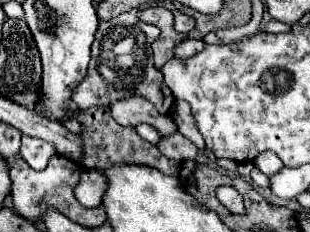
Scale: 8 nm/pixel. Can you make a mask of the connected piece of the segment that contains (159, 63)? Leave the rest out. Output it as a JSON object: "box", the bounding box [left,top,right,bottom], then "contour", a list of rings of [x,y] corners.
{"box":[152,40,172,68],"contour":[[[158,40],[158,42],[152,44],[156,68],[162,68],[172,58],[172,56],[168,56],[168,50],[172,50],[172,46],[168,46],[168,40]]]}

